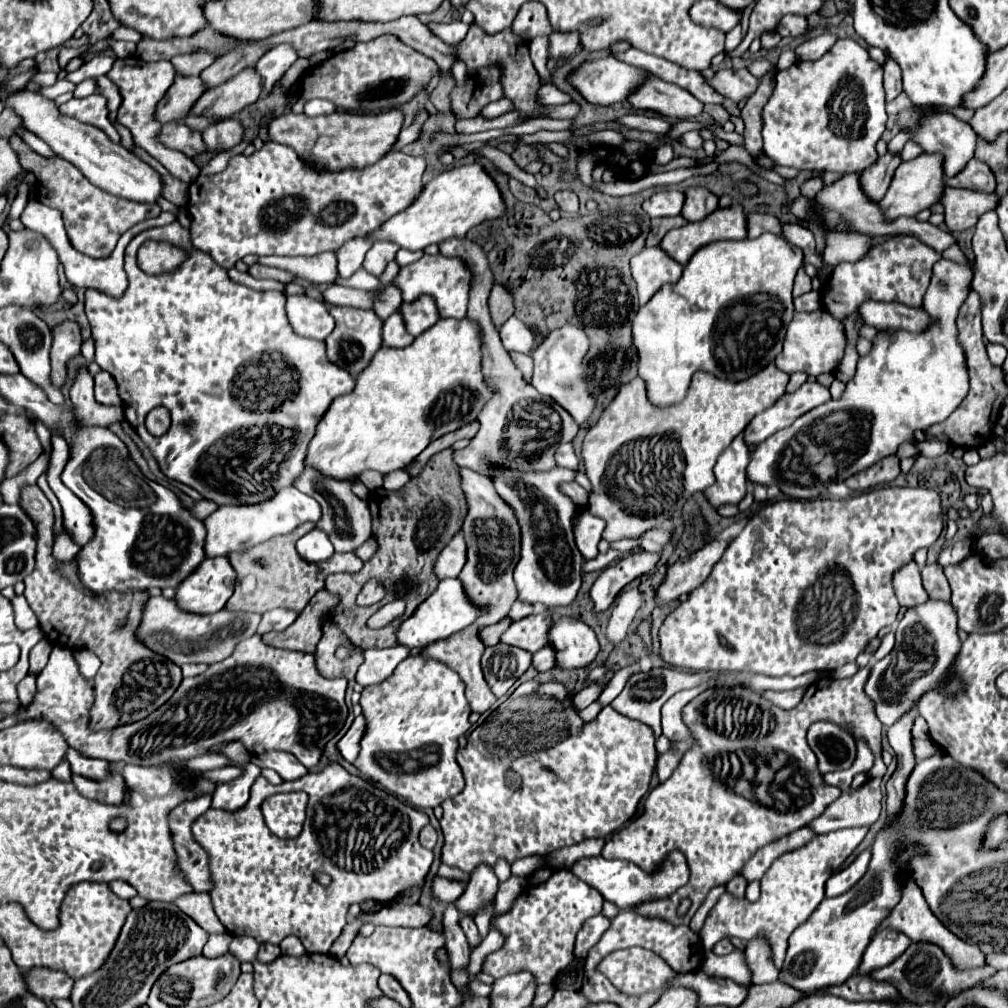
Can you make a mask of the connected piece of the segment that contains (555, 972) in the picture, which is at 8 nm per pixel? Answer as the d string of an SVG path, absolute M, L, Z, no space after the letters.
M556 869L548 881L524 889L512 903L512 909L494 917L494 927L504 935L502 949L486 955L482 971L494 979L528 971L536 985L558 985L560 975L576 961L574 941L584 921L602 911L602 895L588 883L582 883L572 871Z

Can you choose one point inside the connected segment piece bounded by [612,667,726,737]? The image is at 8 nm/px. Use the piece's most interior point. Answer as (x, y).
(645, 693)

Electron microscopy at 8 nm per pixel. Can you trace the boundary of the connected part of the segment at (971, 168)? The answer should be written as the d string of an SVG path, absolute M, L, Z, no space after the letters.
M970 159L956 177L946 177L944 183L950 187L964 187L964 189L974 189L984 193L994 193L996 187L990 167L978 159Z

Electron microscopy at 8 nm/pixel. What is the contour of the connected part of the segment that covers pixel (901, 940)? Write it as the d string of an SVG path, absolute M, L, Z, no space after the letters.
M898 931L876 933L864 951L858 973L870 975L870 971L890 965L908 949L908 945L910 945L910 939L906 939L906 935L898 935Z

